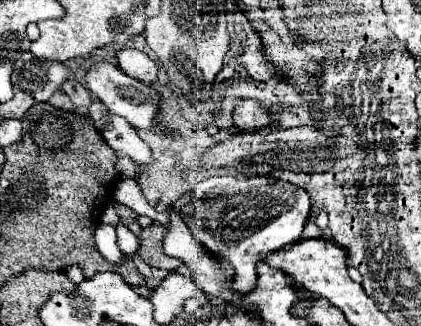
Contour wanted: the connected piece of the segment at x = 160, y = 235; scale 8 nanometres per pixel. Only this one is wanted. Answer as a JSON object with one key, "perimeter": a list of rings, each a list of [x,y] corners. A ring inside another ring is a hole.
{"perimeter":[[[152,224],[152,226],[144,228],[140,234],[140,250],[138,252],[152,268],[164,268],[164,270],[172,272],[172,270],[180,268],[182,262],[164,254],[164,250],[162,250],[164,234],[166,234],[166,230],[160,224]]]}

